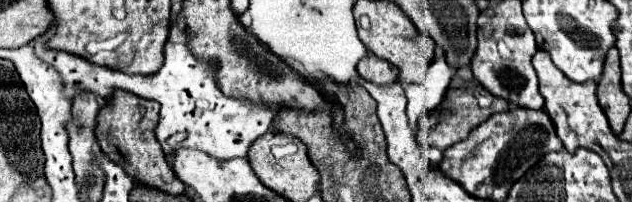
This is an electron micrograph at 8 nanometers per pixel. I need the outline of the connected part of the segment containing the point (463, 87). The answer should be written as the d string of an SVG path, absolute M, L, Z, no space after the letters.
M455 75L443 101L433 111L427 111L421 115L417 143L423 147L437 147L437 149L445 151L447 147L465 139L471 133L471 129L475 129L477 125L487 121L493 113L507 111L507 107L509 107L509 103L489 95L489 91L485 91L477 81L465 81Z

